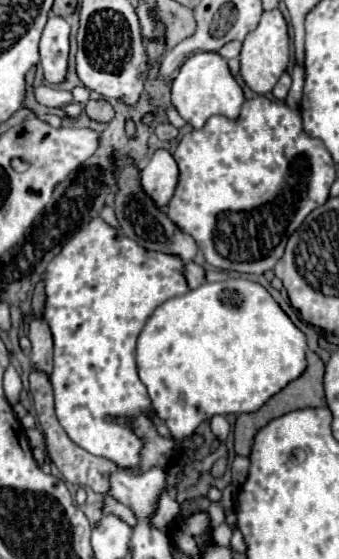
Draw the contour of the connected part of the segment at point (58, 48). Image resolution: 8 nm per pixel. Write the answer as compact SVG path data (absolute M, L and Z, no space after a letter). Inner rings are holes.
M51 16L43 30L39 44L41 66L45 72L45 80L51 84L61 84L67 78L69 30L71 26L59 16Z

